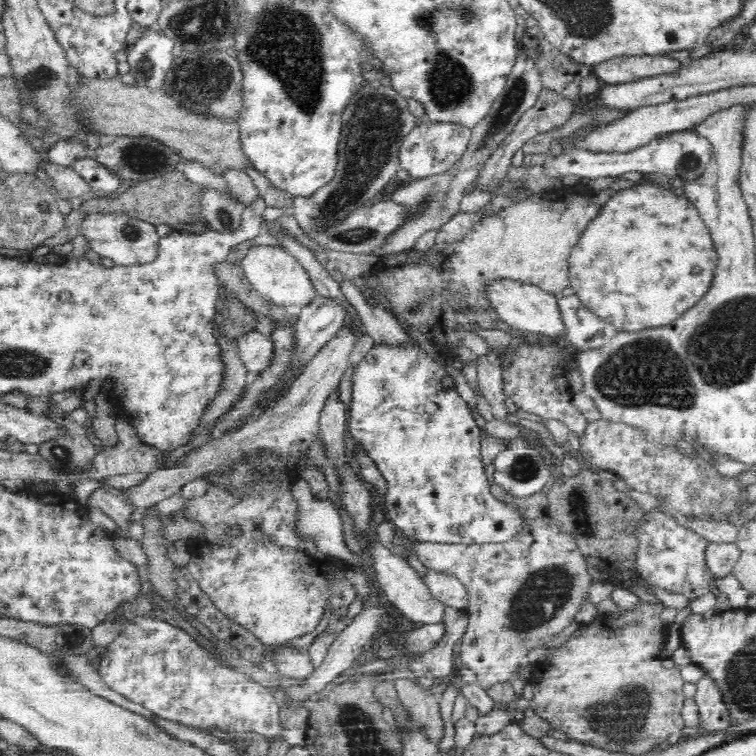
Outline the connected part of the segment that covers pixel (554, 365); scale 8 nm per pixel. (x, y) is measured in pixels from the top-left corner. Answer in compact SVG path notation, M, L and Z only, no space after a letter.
M515 341L503 354L503 387L510 400L522 411L537 414L548 420L560 420L580 437L584 434L589 421L572 403L569 372L555 358L560 354L563 354L562 350L556 343L536 346Z

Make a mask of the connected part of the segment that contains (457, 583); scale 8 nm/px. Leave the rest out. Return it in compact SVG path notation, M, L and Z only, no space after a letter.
M426 569L421 575L422 583L436 601L447 608L466 610L469 606L469 594L464 584L454 574L445 571Z

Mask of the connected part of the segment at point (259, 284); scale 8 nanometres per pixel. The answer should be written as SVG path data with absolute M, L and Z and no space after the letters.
M253 246L241 262L250 284L262 295L264 300L288 308L288 306L308 306L319 294L305 266L296 256L290 254L282 246Z

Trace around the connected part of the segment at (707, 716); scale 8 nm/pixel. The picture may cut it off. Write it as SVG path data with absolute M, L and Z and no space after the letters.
M705 673L698 680L694 697L700 710L702 726L706 731L714 733L732 724L730 710L724 701L724 693L710 673Z

